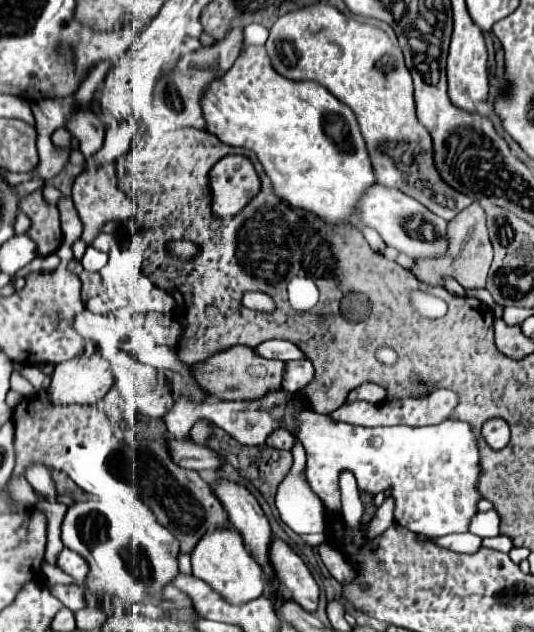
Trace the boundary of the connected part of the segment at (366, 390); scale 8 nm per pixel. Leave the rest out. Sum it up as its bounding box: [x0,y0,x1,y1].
[347,383,387,403]

